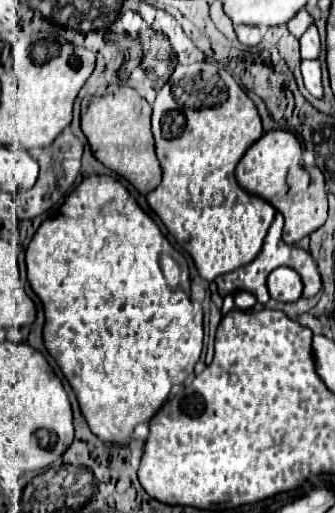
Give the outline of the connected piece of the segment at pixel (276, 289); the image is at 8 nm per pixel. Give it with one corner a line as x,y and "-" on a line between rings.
287,267
275,269
267,279
267,287
269,287
271,297
275,301
283,301
283,303
297,301
303,295
303,283
301,283
299,273
295,273
293,269
287,269

